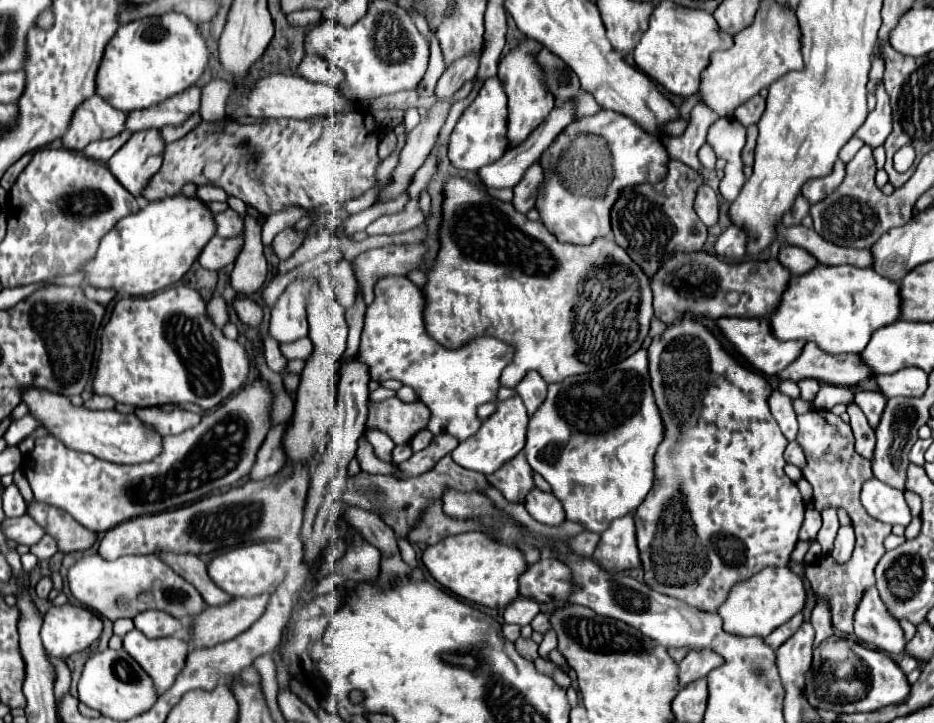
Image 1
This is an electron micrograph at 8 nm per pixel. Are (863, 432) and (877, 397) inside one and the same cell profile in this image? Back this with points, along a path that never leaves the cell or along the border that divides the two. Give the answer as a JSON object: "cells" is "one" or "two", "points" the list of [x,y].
{"cells":"two","points":[[855,403],[857,403],[857,406],[867,417],[869,426],[875,430]]}

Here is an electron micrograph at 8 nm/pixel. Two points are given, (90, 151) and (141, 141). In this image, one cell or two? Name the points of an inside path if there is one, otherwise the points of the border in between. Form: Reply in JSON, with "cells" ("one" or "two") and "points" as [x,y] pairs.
{"cells":"two","points":[[107,164],[108,161],[127,143],[127,140],[131,138],[132,133]]}

